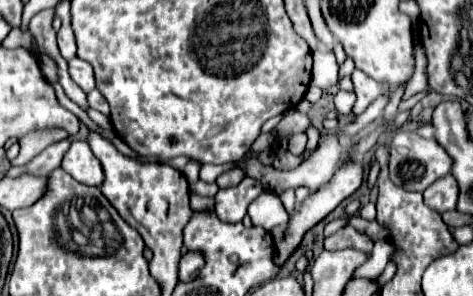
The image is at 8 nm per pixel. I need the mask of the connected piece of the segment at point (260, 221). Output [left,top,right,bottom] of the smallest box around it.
[249,191,289,231]

